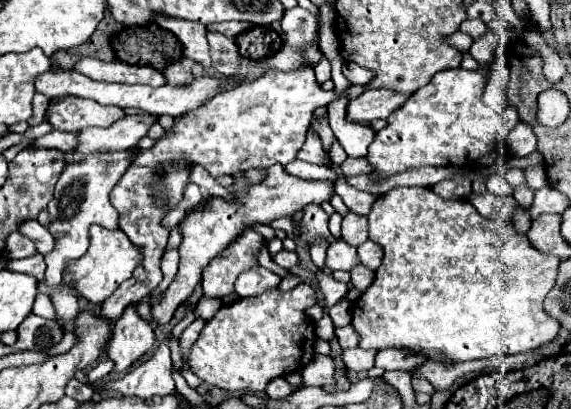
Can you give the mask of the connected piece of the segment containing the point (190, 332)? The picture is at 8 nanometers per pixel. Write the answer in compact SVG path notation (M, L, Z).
M195 318L185 330L183 330L183 334L181 334L181 350L183 350L183 362L185 362L185 358L187 358L187 350L193 346L193 342L195 342L195 338L197 338L197 334L199 334L199 330L201 330L201 326L203 326L205 322L203 320L199 320L199 318Z

